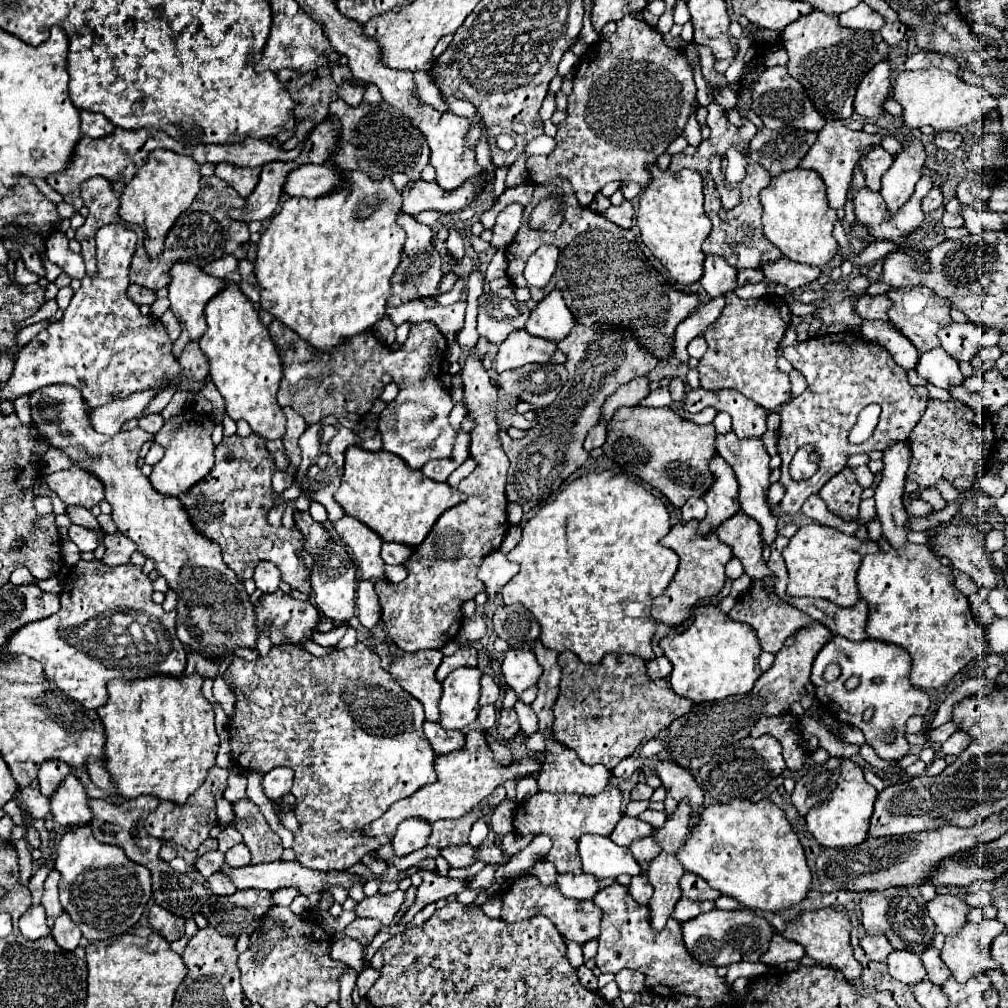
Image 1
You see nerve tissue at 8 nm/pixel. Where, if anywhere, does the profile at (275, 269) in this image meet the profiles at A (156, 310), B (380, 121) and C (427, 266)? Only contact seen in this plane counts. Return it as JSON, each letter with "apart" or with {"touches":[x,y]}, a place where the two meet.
{"A":"apart","B":{"touches":[376,179]},"C":{"touches":[401,257]}}

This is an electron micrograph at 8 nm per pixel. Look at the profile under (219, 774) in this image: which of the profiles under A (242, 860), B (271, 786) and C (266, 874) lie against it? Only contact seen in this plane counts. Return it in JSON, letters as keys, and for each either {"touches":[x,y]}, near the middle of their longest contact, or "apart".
{"A":"apart","B":"apart","C":"apart"}

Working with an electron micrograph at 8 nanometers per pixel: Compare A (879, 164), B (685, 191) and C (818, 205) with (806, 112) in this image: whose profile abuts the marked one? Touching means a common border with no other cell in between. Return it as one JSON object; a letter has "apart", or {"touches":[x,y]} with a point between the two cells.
{"A":"apart","B":"apart","C":"apart"}

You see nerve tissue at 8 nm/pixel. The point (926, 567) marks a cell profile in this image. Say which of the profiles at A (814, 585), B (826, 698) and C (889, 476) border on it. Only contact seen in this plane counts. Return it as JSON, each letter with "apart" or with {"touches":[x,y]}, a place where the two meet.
{"A":{"touches":[856,576]},"B":{"touches":[910,660]},"C":{"touches":[900,547]}}

